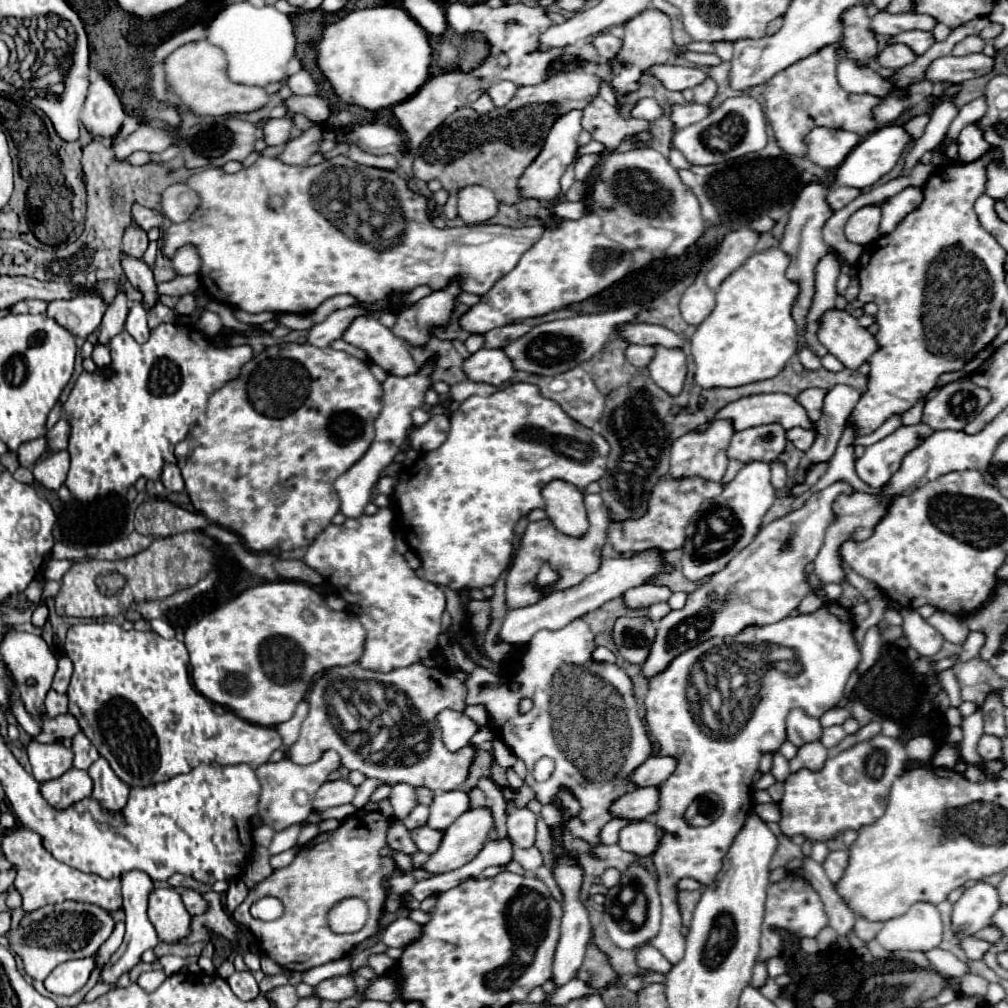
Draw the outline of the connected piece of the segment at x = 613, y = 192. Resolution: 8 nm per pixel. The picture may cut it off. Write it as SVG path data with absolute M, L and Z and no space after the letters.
M652 147L608 153L604 159L604 167L590 185L588 213L582 215L578 221L562 217L558 219L556 227L544 223L542 237L520 257L518 265L508 275L500 277L476 305L460 315L460 327L468 333L484 335L494 327L504 327L506 323L524 321L530 317L544 317L546 313L566 309L610 289L614 283L622 281L634 271L648 267L652 261L680 257L686 249L696 245L704 231L706 221L702 217L696 193L682 183L678 169L672 167L662 153Z

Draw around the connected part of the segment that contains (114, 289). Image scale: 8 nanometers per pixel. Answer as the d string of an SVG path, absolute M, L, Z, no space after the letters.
M96 281L92 285L84 285L84 289L80 293L98 295L98 297L102 297L102 301L106 305L110 305L118 293L124 293L128 297L128 301L142 301L142 293L138 289L134 289L128 281Z

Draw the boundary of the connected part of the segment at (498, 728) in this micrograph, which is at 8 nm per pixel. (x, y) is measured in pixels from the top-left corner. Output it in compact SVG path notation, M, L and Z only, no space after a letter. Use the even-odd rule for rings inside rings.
M574 619L562 629L538 631L526 647L518 649L510 657L510 669L504 673L504 677L506 675L508 677L502 685L482 689L484 683L498 683L502 679L502 675L492 673L484 667L474 667L474 671L468 673L468 677L464 679L464 685L468 689L464 703L484 705L492 731L496 733L498 739L502 739L512 749L512 753L516 753L518 759L526 763L528 771L532 771L534 763L540 757L552 757L556 761L556 769L548 781L538 783L532 777L532 773L528 773L526 783L532 787L540 803L550 803L558 787L570 787L582 803L582 815L578 815L578 819L570 823L570 833L580 839L586 839L592 845L600 843L600 829L610 821L610 815L606 815L606 807L610 807L610 803L618 795L624 795L626 791L634 789L634 787L626 787L626 775L630 775L630 771L634 771L638 763L644 763L654 751L648 731L642 719L638 717L638 707L632 693L630 677L618 665L596 661L592 657L594 651L596 651L594 633L582 619ZM512 683L518 683L518 689L512 691L510 689ZM522 697L530 697L534 701L534 709L526 715L518 713L518 701Z

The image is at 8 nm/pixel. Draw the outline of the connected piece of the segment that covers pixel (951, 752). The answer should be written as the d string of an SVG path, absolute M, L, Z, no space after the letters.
M942 745L936 755L932 757L932 765L934 767L946 767L946 769L954 769L954 763L958 759L958 751L952 745Z

